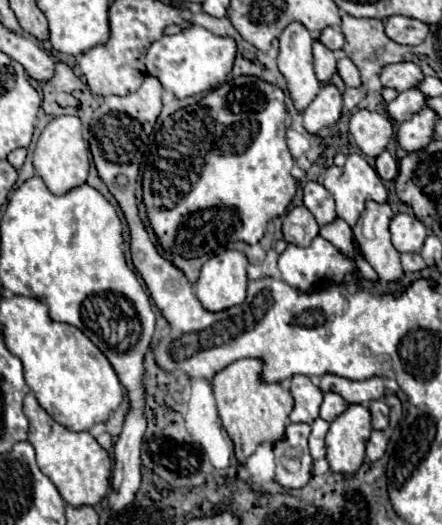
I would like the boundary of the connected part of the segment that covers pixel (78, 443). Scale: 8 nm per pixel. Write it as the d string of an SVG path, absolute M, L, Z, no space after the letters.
M32 393L24 399L24 413L30 421L28 443L36 449L36 461L44 475L56 485L58 493L66 499L66 503L78 505L96 505L108 491L108 481L112 473L112 463L108 453L98 445L98 441L90 433L72 433L56 423L36 401Z

